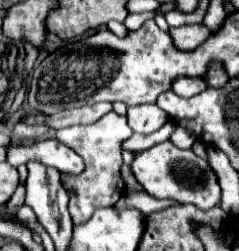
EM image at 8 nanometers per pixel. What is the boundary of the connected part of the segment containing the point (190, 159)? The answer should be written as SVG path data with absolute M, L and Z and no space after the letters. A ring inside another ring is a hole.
M163 141L147 151L137 153L133 165L133 175L141 183L141 187L157 197L157 199L173 199L177 203L191 203L201 211L219 207L221 203L221 189L215 171L209 163L193 153L193 149L179 149L171 141Z

